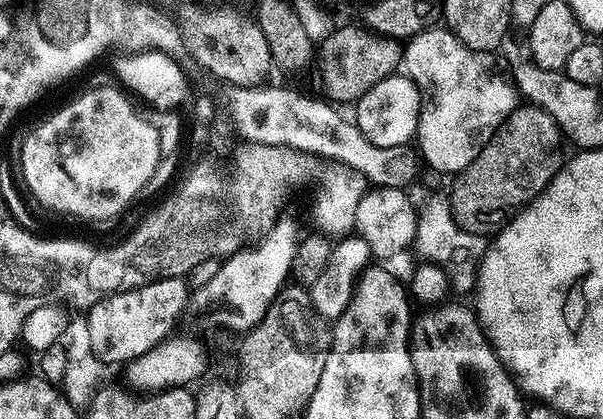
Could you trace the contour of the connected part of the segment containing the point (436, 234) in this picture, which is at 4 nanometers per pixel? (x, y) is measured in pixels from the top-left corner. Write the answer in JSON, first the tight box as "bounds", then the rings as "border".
{"bounds":[413,197,488,294],"border":[[[445,197],[434,198],[426,207],[418,210],[418,227],[414,237],[413,249],[418,250],[419,259],[434,263],[445,271],[449,285],[455,294],[466,294],[475,289],[478,270],[488,249],[488,242],[481,234],[470,234],[458,226],[454,213],[450,211],[449,201]]]}

